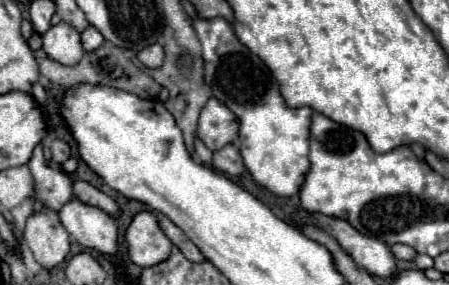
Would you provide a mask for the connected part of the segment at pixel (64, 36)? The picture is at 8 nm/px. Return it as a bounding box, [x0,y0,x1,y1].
[42,22,84,66]

